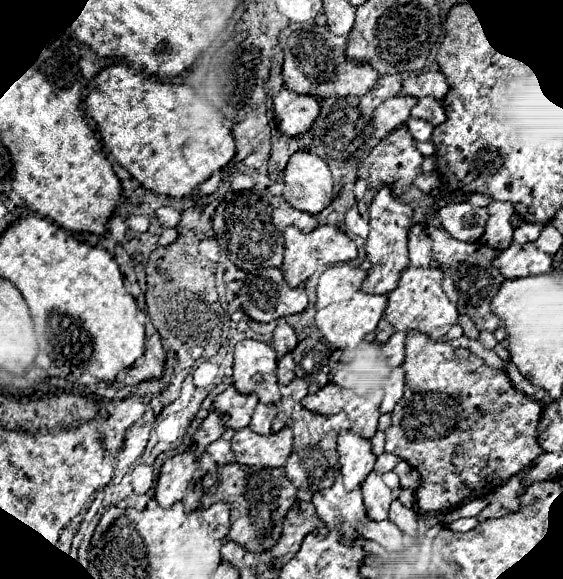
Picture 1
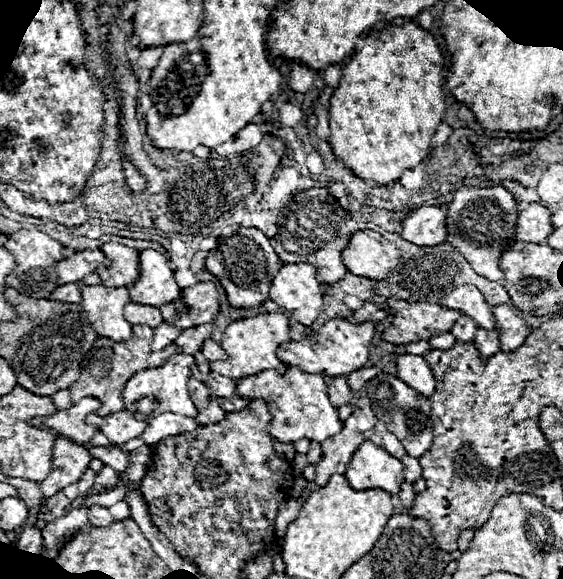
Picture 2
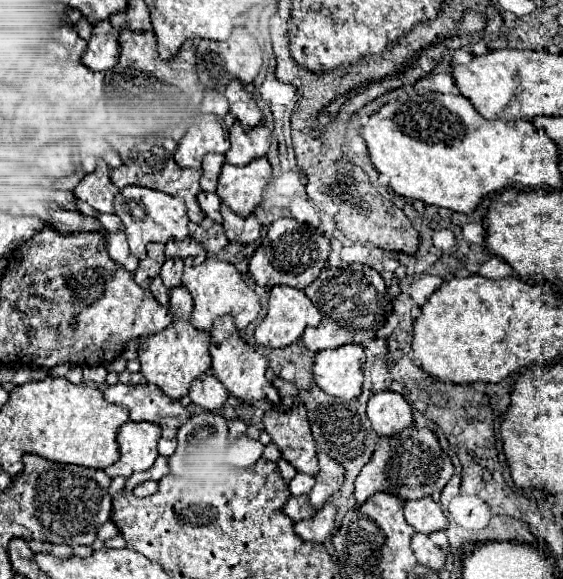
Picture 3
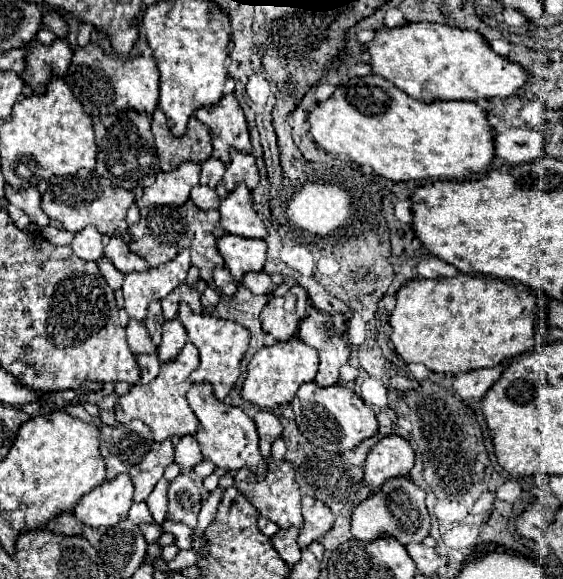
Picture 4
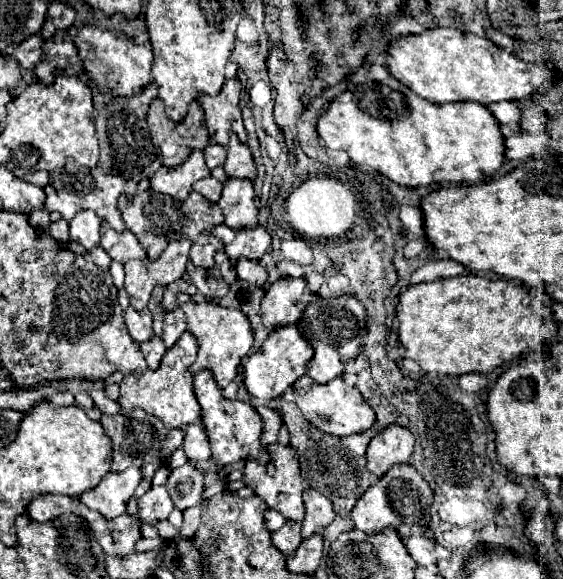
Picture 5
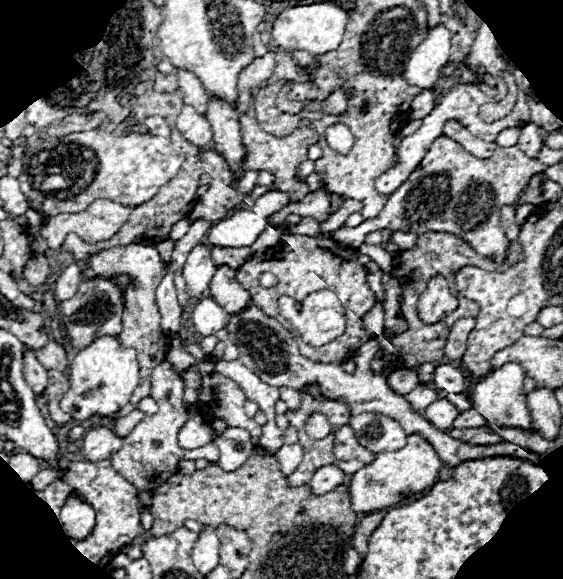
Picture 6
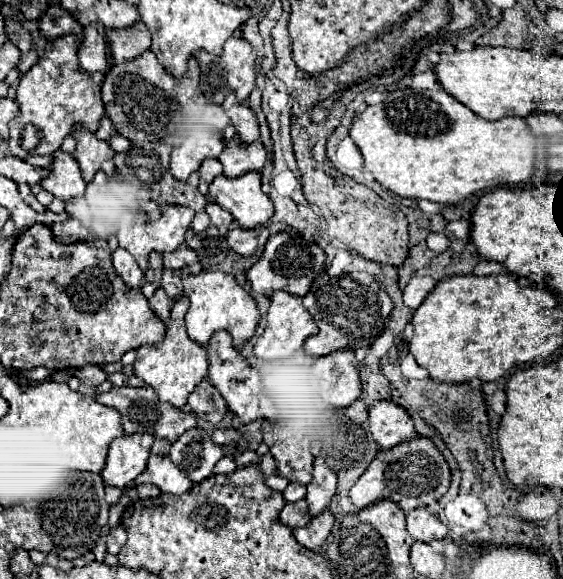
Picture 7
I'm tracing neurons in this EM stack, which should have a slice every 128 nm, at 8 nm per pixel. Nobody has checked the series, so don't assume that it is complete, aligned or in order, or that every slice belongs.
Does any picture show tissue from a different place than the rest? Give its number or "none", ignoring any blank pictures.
6

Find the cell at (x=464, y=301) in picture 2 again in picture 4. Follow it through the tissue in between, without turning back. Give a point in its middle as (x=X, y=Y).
(x=319, y=520)

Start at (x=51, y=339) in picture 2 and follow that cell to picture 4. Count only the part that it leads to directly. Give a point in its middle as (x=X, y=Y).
(x=196, y=146)

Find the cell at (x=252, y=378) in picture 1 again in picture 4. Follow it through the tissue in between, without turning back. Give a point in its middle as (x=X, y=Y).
(x=241, y=255)

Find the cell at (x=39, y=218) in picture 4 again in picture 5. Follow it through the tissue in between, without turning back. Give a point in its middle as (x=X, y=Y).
(x=10, y=193)

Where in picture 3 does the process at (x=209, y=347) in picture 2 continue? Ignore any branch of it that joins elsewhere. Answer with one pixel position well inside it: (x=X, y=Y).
(x=187, y=248)

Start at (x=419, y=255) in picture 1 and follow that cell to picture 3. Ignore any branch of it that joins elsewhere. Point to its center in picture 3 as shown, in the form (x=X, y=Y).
(x=207, y=390)

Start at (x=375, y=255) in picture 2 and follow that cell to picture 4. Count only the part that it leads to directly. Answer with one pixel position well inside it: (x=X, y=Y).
(x=333, y=418)

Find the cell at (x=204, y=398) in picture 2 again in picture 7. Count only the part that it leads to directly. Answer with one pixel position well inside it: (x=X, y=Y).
(x=152, y=280)

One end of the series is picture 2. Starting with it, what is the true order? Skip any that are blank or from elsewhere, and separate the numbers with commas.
2, 3, 7, 1, 5, 4

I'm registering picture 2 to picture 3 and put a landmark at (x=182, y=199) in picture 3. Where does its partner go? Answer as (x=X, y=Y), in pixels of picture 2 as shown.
(x=163, y=354)

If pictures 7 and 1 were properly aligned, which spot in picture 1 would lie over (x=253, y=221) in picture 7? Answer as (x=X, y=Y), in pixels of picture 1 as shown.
(x=257, y=360)

